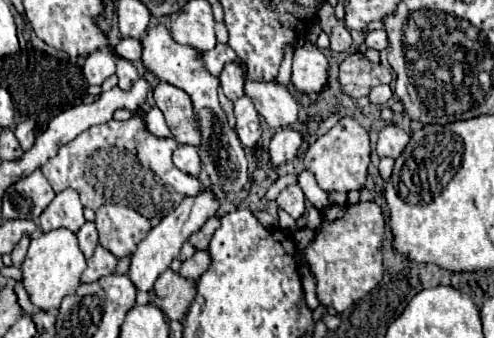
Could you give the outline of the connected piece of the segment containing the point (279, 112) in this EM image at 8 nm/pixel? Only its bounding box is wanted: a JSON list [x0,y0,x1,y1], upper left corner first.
[244,69,298,127]

